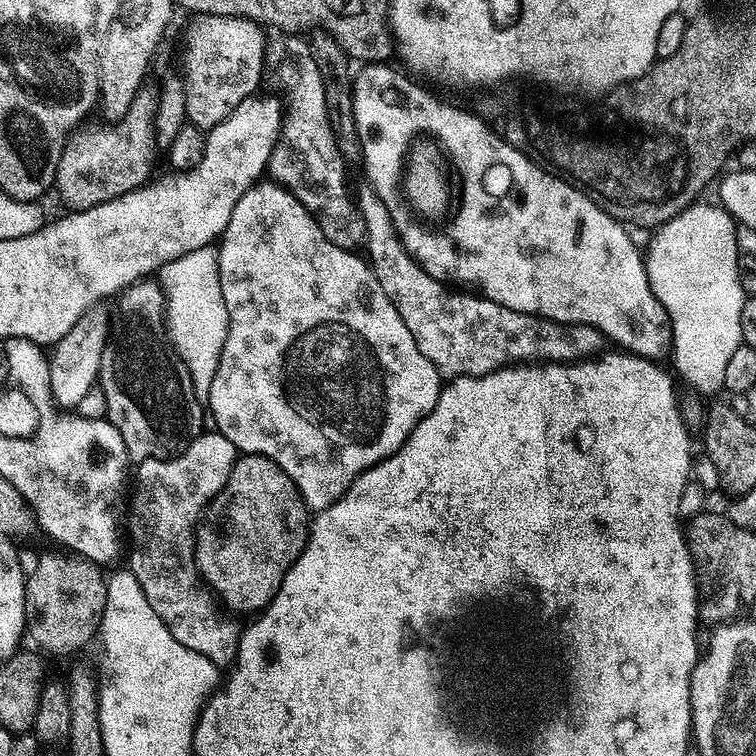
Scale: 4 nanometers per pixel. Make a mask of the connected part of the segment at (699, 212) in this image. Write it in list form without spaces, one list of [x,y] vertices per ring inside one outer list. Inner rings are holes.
[[[697,202],[656,228],[651,233],[652,241],[648,244],[648,252],[646,248],[648,285],[664,309],[670,325],[672,360],[676,363],[681,378],[700,392],[719,393],[723,389],[730,354],[734,354],[742,342],[740,323],[746,297],[738,282],[738,257],[742,252],[741,249],[736,249],[736,228],[738,229],[737,221],[719,203]]]

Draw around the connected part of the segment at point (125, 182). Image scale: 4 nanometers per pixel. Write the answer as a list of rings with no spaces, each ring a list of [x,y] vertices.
[[[129,114],[119,123],[105,128],[105,132],[97,136],[85,130],[77,131],[64,148],[54,188],[60,191],[69,209],[93,208],[149,183],[152,159],[156,156],[153,129],[144,128],[143,118],[136,114]]]

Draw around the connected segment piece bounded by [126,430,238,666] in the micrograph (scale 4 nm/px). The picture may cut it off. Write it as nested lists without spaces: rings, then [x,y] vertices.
[[[208,430],[191,440],[184,451],[175,453],[171,458],[139,461],[137,468],[140,469],[134,472],[134,487],[130,492],[130,507],[126,512],[126,536],[132,539],[132,553],[128,556],[127,567],[134,578],[138,578],[138,586],[142,586],[146,602],[154,606],[154,614],[162,618],[166,630],[170,630],[170,634],[174,634],[182,646],[198,650],[198,654],[210,658],[217,666],[224,666],[227,660],[229,663],[235,657],[238,632],[228,624],[220,624],[211,606],[204,601],[203,594],[196,589],[198,576],[194,571],[194,531],[198,523],[198,510],[207,508],[210,501],[220,493],[222,486],[226,486],[226,478],[230,478],[230,470],[236,465],[237,459],[237,450],[228,439],[221,432]]]

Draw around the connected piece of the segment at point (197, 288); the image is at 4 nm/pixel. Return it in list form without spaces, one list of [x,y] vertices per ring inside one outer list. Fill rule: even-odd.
[[[212,246],[194,250],[165,264],[158,280],[167,299],[167,323],[171,340],[190,370],[192,393],[201,402],[206,402],[210,398],[214,370],[218,370],[222,346],[228,333],[226,302],[222,302],[220,253]]]

